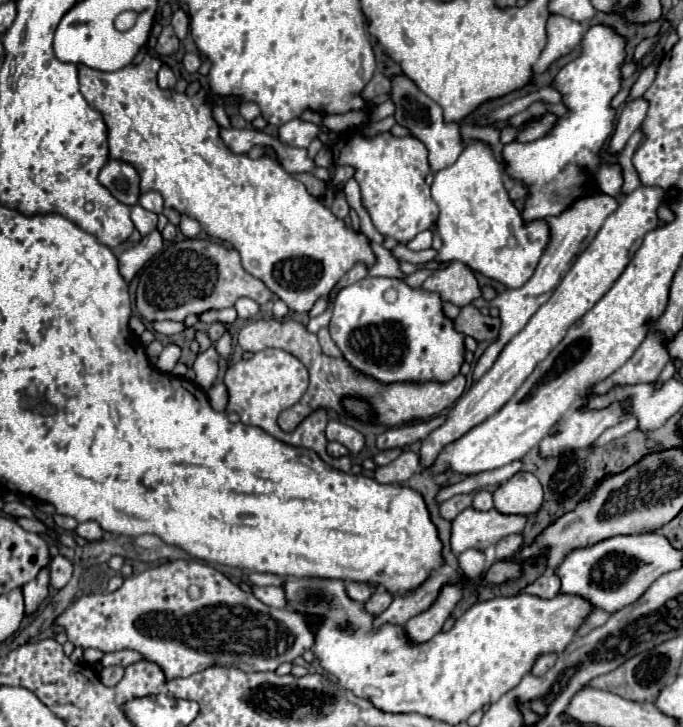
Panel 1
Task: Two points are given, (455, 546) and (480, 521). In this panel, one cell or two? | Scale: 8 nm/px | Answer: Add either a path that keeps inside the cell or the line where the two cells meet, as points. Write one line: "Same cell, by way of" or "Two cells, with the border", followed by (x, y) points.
Same cell, by way of (480, 527)

